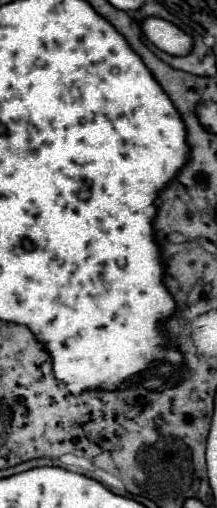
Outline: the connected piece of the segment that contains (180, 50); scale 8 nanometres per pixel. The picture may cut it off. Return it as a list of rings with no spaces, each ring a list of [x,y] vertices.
[[[144,18],[140,22],[140,28],[156,48],[168,54],[184,56],[184,52],[192,48],[192,38],[162,18]]]

